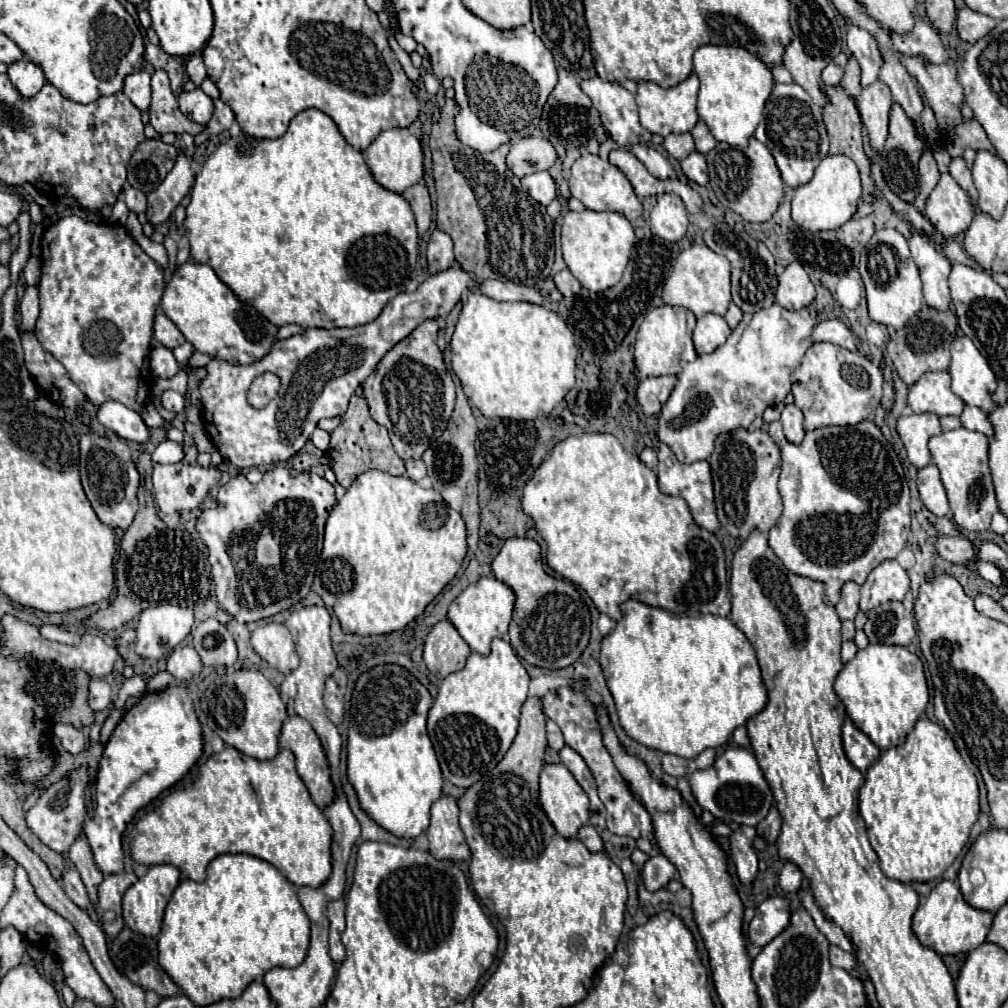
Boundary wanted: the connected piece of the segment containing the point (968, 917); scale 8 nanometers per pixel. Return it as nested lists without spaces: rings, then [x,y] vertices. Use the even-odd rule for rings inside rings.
[[[945,880],[937,884],[927,896],[925,904],[917,908],[911,928],[923,946],[931,948],[939,956],[945,956],[945,954],[965,954],[983,944],[991,928],[991,920],[993,916],[989,912],[977,910],[963,900],[959,886],[955,882]]]

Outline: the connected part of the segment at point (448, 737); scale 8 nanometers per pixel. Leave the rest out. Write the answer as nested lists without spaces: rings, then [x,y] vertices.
[[[501,638],[491,642],[489,656],[479,656],[477,652],[469,654],[465,668],[449,674],[441,682],[439,694],[429,710],[427,732],[443,778],[459,788],[469,788],[499,764],[517,734],[527,688],[527,670],[515,656],[511,644]]]

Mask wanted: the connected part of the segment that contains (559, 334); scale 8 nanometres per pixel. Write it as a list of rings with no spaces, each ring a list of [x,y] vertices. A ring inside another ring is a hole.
[[[473,292],[469,296],[469,300],[463,304],[463,310],[459,314],[459,320],[457,320],[453,338],[451,338],[451,368],[457,374],[457,378],[461,380],[461,386],[463,386],[463,392],[467,394],[467,398],[481,410],[483,416],[489,416],[489,418],[497,416],[501,419],[526,422],[535,420],[537,416],[547,416],[557,404],[563,402],[565,394],[575,384],[575,356],[577,356],[577,348],[573,342],[573,334],[567,328],[565,320],[557,316],[555,312],[551,312],[539,304],[531,304],[531,302],[497,302],[497,300],[491,300],[489,296],[485,296],[481,292]]]

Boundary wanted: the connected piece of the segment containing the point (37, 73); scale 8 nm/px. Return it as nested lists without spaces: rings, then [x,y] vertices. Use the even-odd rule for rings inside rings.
[[[23,58],[15,64],[11,64],[7,74],[23,98],[35,96],[45,84],[43,70],[37,64],[33,64],[29,58]]]

